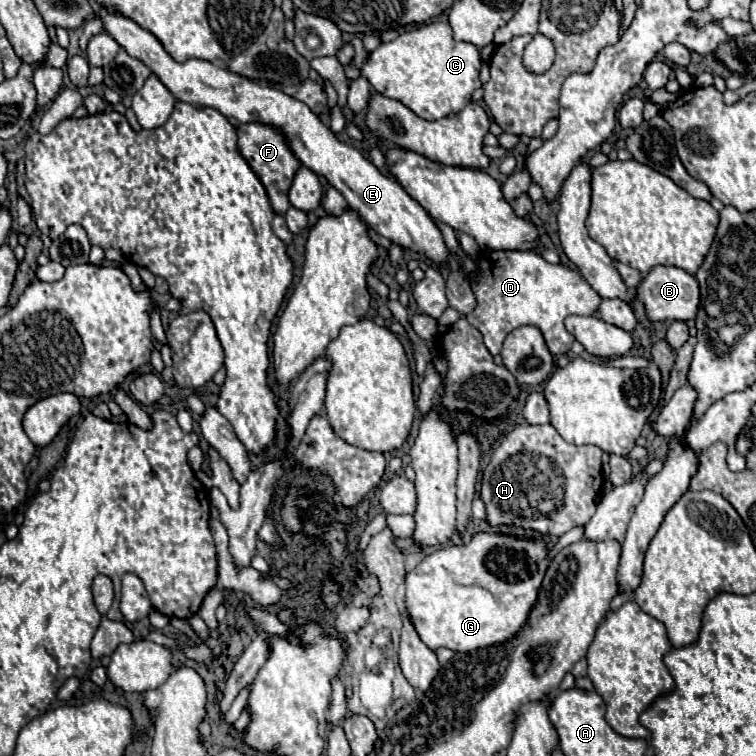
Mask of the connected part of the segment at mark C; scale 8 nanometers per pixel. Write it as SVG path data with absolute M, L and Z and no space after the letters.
M431 21L431 23L425 23L413 31L399 35L395 41L381 43L371 53L369 61L361 69L361 75L367 77L367 81L373 85L373 89L377 93L381 93L389 99L401 101L405 107L409 107L421 119L435 121L435 119L443 119L451 113L461 111L471 101L473 91L481 87L479 67L481 67L481 55L479 55L479 49L475 45L453 41L453 31L451 31L449 23Z

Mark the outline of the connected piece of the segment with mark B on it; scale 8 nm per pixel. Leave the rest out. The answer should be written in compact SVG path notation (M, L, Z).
M657 265L649 275L643 277L637 297L643 303L651 321L689 321L697 315L699 309L699 283L697 279L673 265Z

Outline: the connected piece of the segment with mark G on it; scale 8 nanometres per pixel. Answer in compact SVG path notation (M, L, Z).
M473 533L469 543L457 547L449 545L427 555L413 571L405 575L405 607L407 613L429 649L447 647L451 651L467 653L481 647L501 645L519 635L529 619L531 609L537 605L541 581L551 565L547 537L527 539L507 533Z

